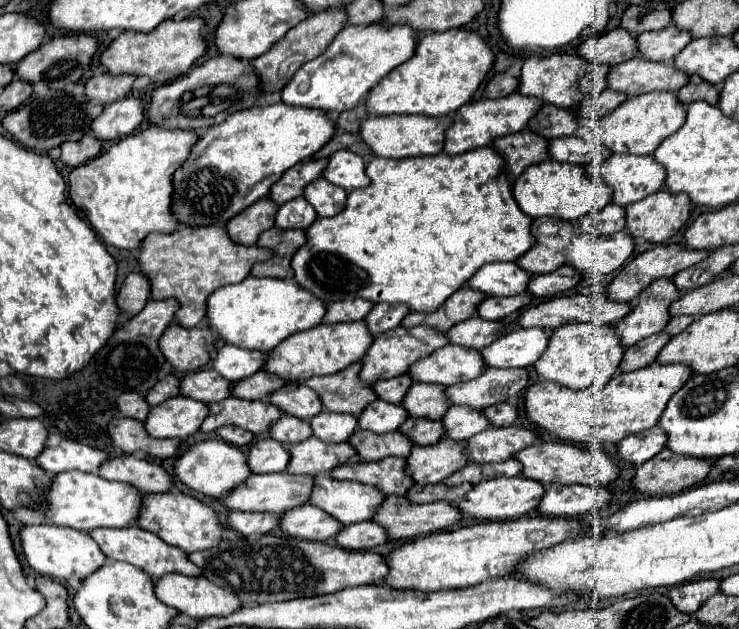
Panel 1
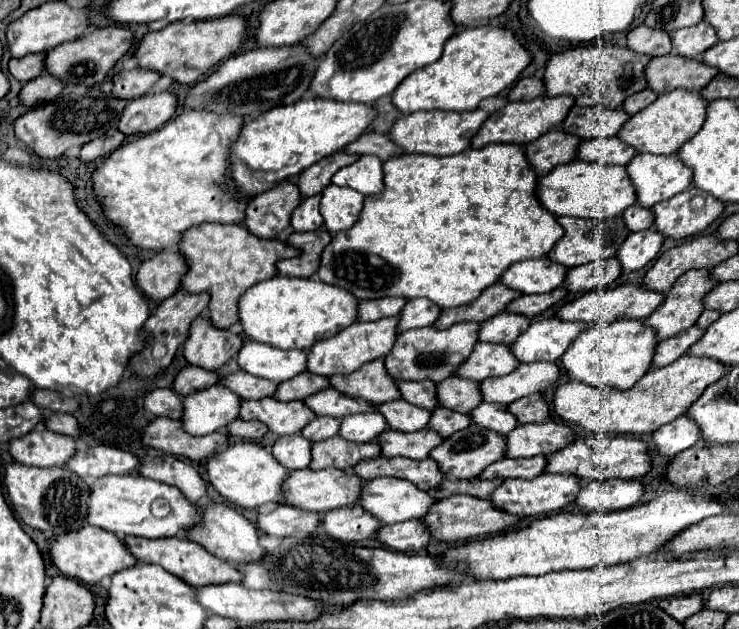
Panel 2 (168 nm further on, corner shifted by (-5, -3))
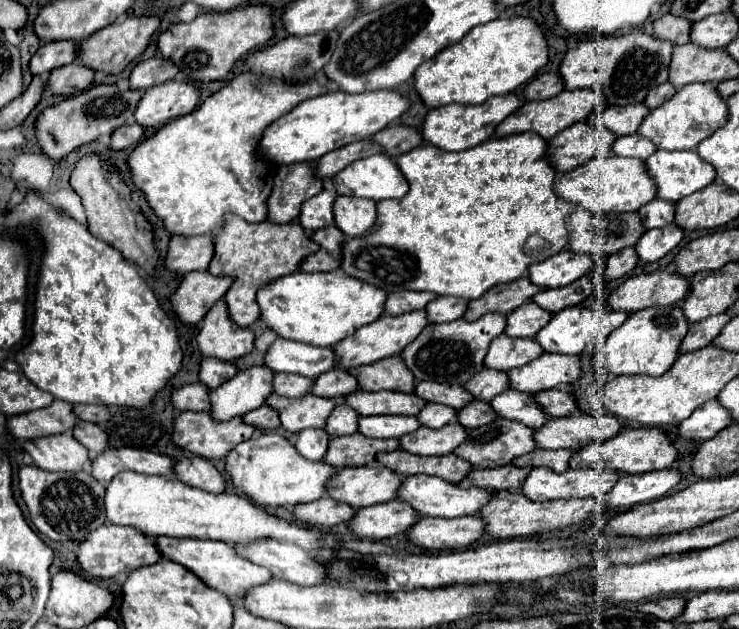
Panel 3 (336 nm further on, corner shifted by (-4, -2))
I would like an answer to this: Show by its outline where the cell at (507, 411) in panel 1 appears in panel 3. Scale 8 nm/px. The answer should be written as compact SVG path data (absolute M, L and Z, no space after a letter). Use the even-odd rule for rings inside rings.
M548 389L548 391L542 391L542 393L536 393L536 401L544 409L548 409L548 413L552 417L566 417L566 415L578 411L576 397L572 393L560 391L560 389Z

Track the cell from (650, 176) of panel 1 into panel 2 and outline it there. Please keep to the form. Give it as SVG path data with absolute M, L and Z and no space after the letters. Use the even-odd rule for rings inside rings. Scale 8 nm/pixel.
M637 154L625 170L637 192L637 202L643 208L651 208L653 204L689 188L689 168L685 168L675 154Z

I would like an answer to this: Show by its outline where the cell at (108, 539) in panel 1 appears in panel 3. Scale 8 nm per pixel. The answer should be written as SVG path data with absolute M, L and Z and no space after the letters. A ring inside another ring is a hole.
M158 537L156 539L160 553L176 561L184 567L188 567L192 573L196 573L200 579L208 581L210 587L216 587L216 591L228 595L232 601L234 599L244 599L246 591L258 585L264 585L272 579L272 573L256 563L250 563L242 555L236 553L236 549L230 543L224 541L212 541L212 539L176 539L176 537Z

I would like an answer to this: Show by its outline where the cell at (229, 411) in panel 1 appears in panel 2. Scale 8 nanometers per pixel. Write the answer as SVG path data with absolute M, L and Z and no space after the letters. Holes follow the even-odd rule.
M271 398L261 400L243 400L239 406L239 420L259 420L269 432L277 436L289 436L299 432L309 420L315 418L301 400L295 402L277 402Z

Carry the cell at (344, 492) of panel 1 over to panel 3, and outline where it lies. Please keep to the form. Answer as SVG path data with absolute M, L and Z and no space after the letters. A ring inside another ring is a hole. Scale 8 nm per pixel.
M410 475L402 483L402 487L398 491L398 499L408 501L412 507L416 507L420 511L420 515L426 515L426 517L462 517L462 515L478 513L494 493L496 491L482 489L482 487L462 489L462 487L456 487L454 483L448 483L446 479L440 479L434 475Z

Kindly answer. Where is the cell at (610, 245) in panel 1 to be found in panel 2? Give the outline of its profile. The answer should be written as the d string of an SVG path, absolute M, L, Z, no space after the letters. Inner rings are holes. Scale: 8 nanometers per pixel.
M655 230L631 232L621 244L621 248L617 250L615 258L619 260L625 272L633 272L649 264L657 256L661 244L663 244L663 236Z

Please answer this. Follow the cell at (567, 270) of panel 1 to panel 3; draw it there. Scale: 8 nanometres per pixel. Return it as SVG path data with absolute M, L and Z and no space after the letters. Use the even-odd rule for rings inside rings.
M626 247L624 251L618 251L616 255L610 255L600 271L594 269L594 275L598 273L606 281L612 281L612 279L620 279L620 277L628 275L636 265L638 265L638 253L636 253L636 249L634 247Z

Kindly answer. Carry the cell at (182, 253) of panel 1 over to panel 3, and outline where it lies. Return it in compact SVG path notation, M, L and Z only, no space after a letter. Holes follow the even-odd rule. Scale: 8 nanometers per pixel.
M228 215L228 223L224 223L224 231L216 235L216 253L208 267L210 273L216 275L232 275L234 285L226 293L226 303L230 309L230 317L240 327L250 327L254 321L260 319L260 307L256 303L256 291L266 283L272 283L278 277L290 275L298 271L298 265L318 247L306 235L304 227L296 221L292 223L248 223L238 215Z

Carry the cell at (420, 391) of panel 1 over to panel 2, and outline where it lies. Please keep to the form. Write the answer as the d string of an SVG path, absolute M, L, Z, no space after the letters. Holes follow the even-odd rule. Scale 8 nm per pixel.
M451 376L447 380L441 380L437 386L437 406L439 408L451 408L455 412L467 414L477 404L481 404L481 396L477 396L477 382Z

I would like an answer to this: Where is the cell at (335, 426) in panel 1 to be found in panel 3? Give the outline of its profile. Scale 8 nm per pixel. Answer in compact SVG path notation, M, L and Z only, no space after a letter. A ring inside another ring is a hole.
M372 415L360 417L360 433L374 437L374 439L390 439L414 433L420 427L416 417L408 415Z

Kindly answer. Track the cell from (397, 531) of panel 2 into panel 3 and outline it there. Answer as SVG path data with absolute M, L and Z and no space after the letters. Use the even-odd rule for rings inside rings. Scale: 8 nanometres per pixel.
M478 515L464 517L422 517L412 529L410 539L424 549L462 549L486 537L486 523Z

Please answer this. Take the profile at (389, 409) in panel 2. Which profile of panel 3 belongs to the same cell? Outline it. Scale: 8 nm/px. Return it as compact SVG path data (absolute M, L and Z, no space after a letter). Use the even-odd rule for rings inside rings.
M428 403L428 407L424 407L424 411L420 411L418 417L420 417L420 423L426 427L444 427L458 419L458 411L448 405Z

